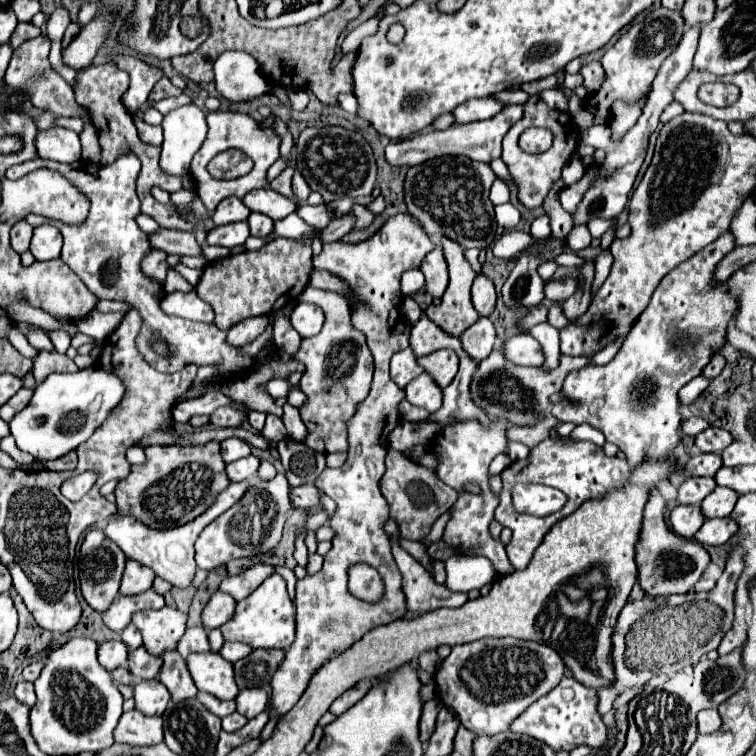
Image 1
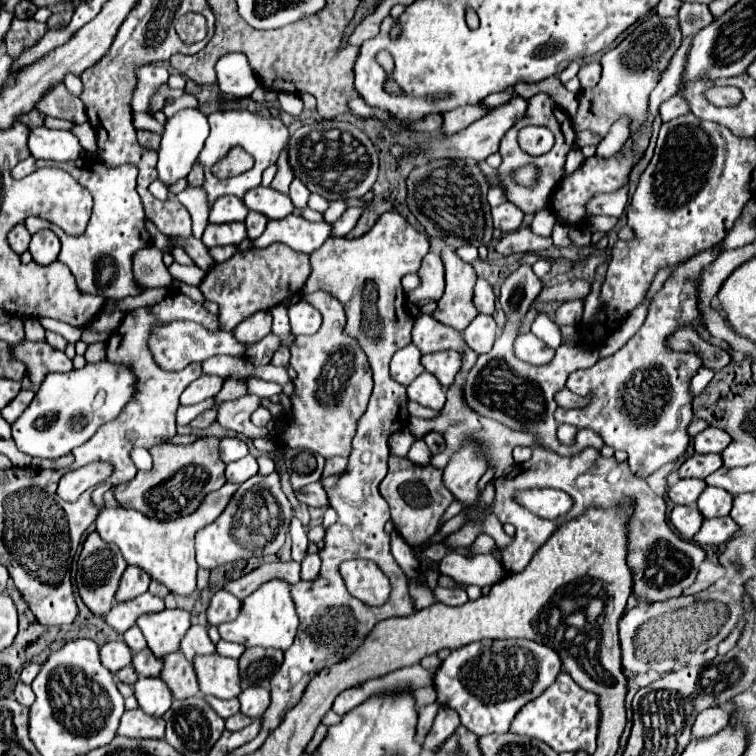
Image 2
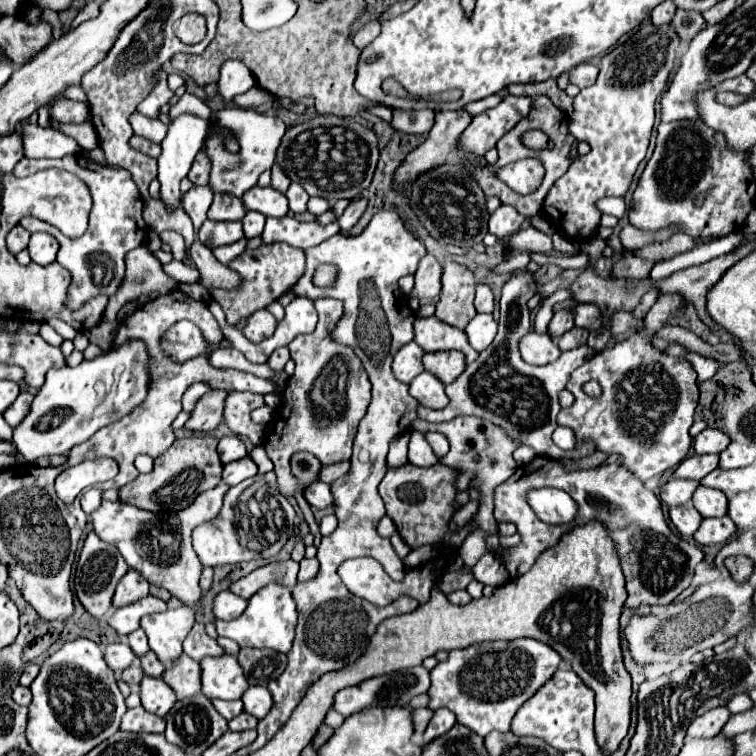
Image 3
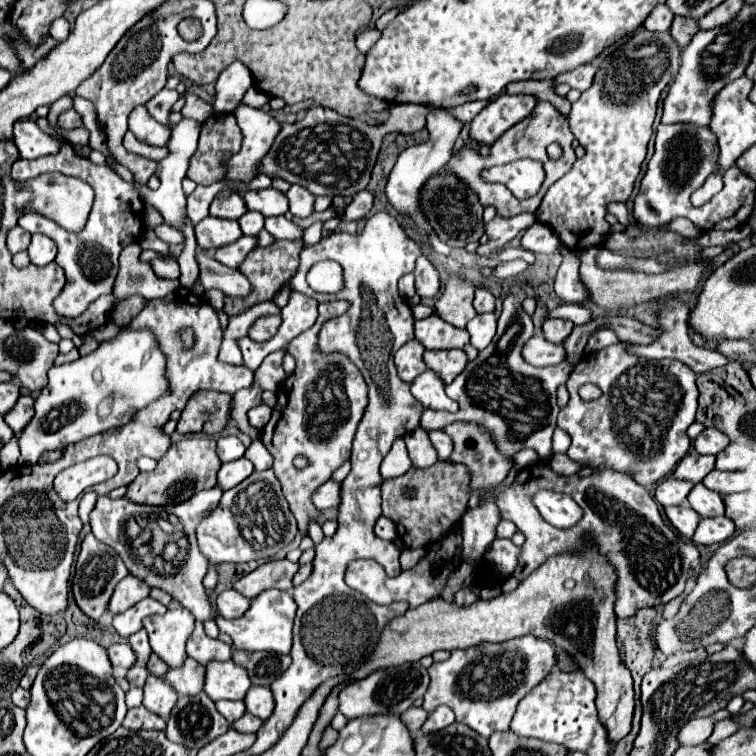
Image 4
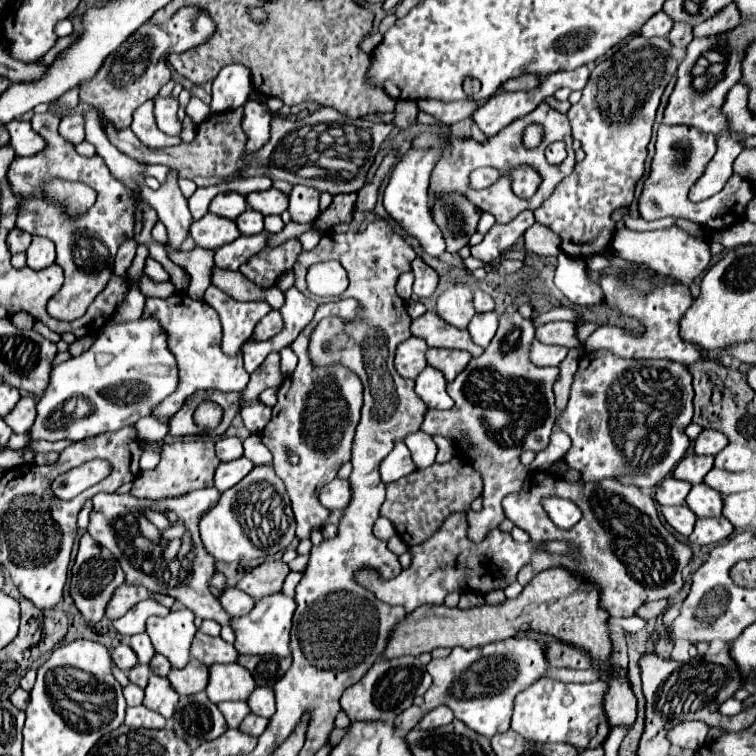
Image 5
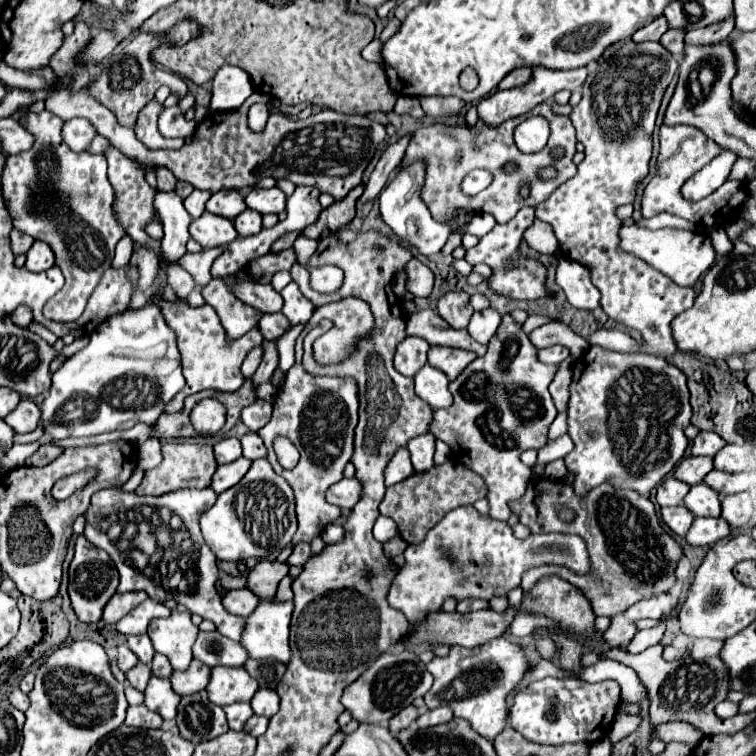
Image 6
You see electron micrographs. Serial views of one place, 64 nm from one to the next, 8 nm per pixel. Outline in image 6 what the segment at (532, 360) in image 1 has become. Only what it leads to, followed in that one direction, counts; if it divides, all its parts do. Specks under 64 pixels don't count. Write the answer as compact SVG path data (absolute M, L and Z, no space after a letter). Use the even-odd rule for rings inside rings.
M550 346L550 348L538 350L538 360L542 360L544 364L560 364L566 358L568 358L566 346Z

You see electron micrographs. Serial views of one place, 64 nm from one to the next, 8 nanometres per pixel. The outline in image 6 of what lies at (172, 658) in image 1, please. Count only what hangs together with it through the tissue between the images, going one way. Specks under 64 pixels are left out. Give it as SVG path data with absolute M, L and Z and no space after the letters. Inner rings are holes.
M192 660L188 670L184 670L184 672L172 672L172 676L170 676L172 688L180 696L196 694L196 692L204 690L208 686L208 680L210 680L210 668L206 664L202 664L200 660Z

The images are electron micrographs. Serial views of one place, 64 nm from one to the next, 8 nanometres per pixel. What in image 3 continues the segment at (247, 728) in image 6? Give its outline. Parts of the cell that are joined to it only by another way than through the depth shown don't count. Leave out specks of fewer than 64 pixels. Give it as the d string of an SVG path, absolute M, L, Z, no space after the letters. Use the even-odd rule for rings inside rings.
M242 712L240 716L236 716L236 718L232 718L228 722L228 728L230 730L252 730L256 726L258 726L258 720L254 716L248 716L246 712Z

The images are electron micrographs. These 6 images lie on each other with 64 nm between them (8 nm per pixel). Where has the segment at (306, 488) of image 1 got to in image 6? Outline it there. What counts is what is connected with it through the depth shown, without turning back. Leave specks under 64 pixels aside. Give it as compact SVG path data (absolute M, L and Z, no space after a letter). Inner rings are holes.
M342 478L340 482L336 482L328 488L326 500L348 512L360 500L360 494L362 494L362 486L356 478Z

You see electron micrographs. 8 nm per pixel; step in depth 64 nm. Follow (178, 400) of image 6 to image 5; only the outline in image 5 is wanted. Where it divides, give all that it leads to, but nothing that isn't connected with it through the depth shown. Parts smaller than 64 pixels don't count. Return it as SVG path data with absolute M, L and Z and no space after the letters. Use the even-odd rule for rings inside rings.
M174 292L172 296L160 300L160 298L148 298L144 316L156 316L160 326L164 328L168 336L168 346L172 348L172 354L176 356L176 366L180 372L180 384L172 396L164 398L156 412L152 412L152 418L164 418L174 414L182 408L184 400L198 392L198 390L220 390L220 392L240 392L246 388L250 374L244 370L242 354L238 356L226 356L220 348L222 340L222 324L218 318L218 312L204 304L202 300L192 300L186 292Z

